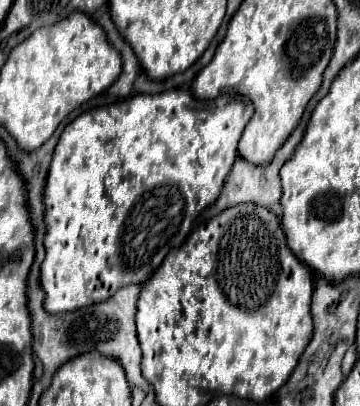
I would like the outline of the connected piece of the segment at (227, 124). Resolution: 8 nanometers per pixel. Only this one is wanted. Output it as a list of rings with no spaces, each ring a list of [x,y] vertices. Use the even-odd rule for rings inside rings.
[[[170,89],[158,95],[134,95],[132,99],[124,99],[120,103],[112,103],[106,107],[96,107],[90,109],[86,113],[82,113],[80,117],[76,117],[62,133],[56,151],[54,151],[54,159],[50,165],[50,173],[48,173],[48,183],[46,183],[46,191],[44,191],[44,205],[46,205],[46,259],[42,263],[40,269],[40,283],[42,289],[46,293],[44,299],[44,307],[50,313],[66,313],[66,311],[76,311],[80,307],[88,307],[92,303],[100,303],[104,299],[108,299],[110,295],[114,295],[118,289],[132,285],[132,283],[144,283],[164,261],[164,257],[168,255],[170,249],[180,247],[186,239],[186,235],[190,233],[190,227],[194,223],[194,219],[210,205],[216,201],[216,197],[222,191],[222,185],[232,169],[234,159],[238,157],[238,139],[246,127],[246,123],[250,121],[254,113],[254,107],[250,103],[248,97],[242,95],[222,95],[214,101],[196,101],[188,91],[182,89]]]

